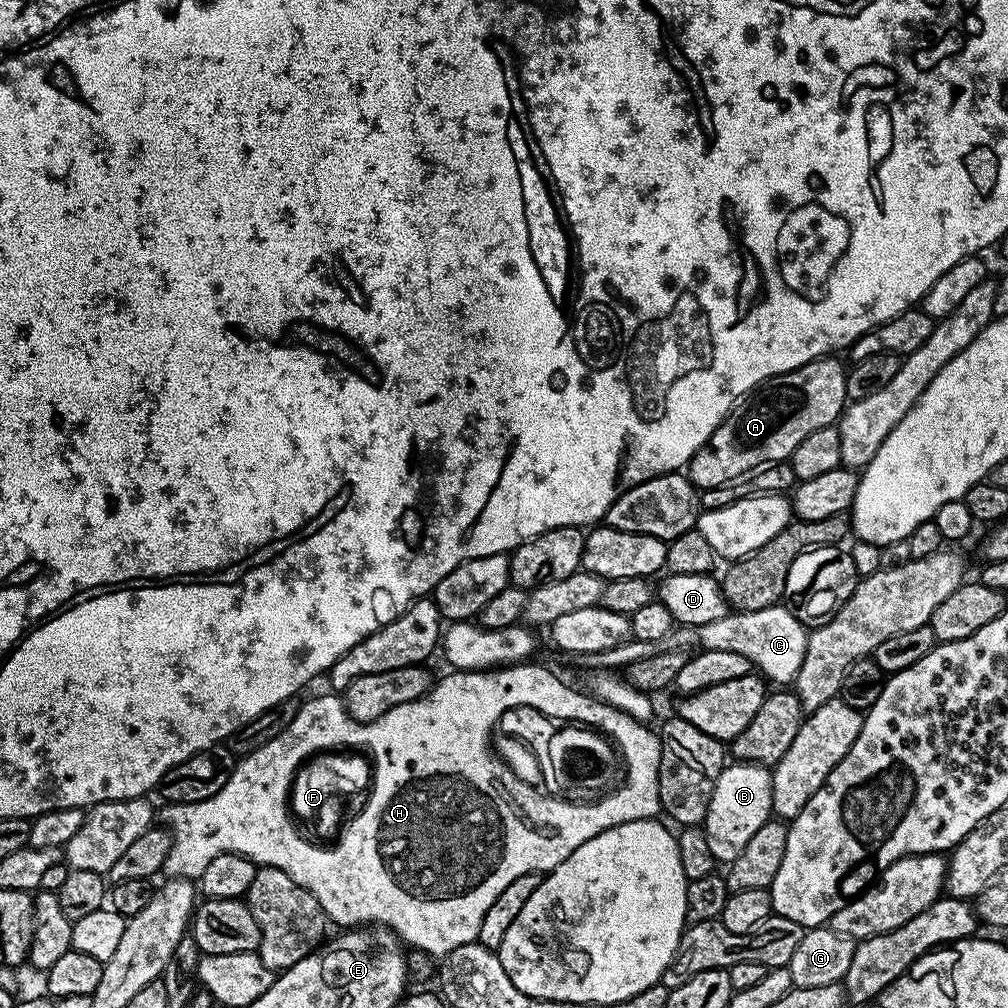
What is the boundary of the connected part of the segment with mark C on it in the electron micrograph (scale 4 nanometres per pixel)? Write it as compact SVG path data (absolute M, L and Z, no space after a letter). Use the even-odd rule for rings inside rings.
M778 603L766 610L750 610L749 612L732 610L727 616L718 618L715 622L706 622L706 626L693 628L680 626L658 642L642 642L629 638L623 644L610 646L610 650L585 652L582 660L588 670L626 670L630 662L639 662L640 659L650 658L650 654L659 652L681 650L719 652L746 658L757 673L763 674L769 681L772 679L776 683L773 685L788 686L795 681L798 670L802 666L802 658L806 658L808 633L809 629L802 622L798 622L794 614L790 614L787 606Z

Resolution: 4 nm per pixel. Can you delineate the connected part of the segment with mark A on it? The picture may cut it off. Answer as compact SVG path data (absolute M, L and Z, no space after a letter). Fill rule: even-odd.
M835 355L821 356L819 360L811 360L781 376L774 376L764 381L747 398L741 399L736 407L729 412L728 417L710 434L710 438L686 465L686 475L697 489L720 488L731 480L747 477L764 464L784 462L791 457L794 446L806 438L806 434L814 434L814 430L835 425L841 412L846 407L846 368L836 361Z

